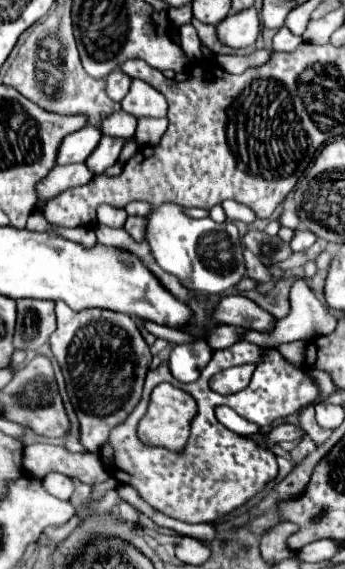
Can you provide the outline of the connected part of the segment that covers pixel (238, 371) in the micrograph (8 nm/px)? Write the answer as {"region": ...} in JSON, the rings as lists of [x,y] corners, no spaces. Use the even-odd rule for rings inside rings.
{"region":[[[253,364],[227,368],[209,380],[210,388],[221,395],[235,394],[249,384],[253,370],[255,370]]]}

